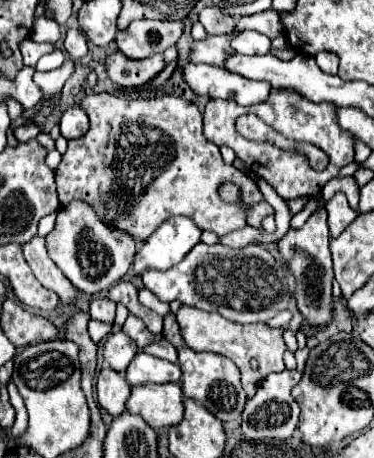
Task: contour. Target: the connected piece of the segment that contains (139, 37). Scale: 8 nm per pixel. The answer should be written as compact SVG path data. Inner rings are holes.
M133 21L115 37L117 49L129 59L145 59L175 45L183 33L181 21Z

